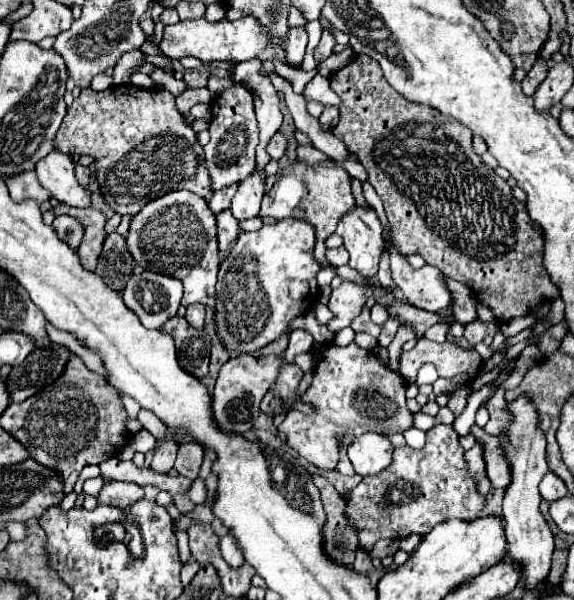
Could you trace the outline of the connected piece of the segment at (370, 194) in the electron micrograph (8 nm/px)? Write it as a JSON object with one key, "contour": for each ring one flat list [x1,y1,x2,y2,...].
{"contour":[[362,182,362,192,364,192,366,202,378,212,378,218,380,218,382,226,386,228,386,214,384,214,384,208,382,208,382,200,376,196,376,190,370,186,370,182]]}

